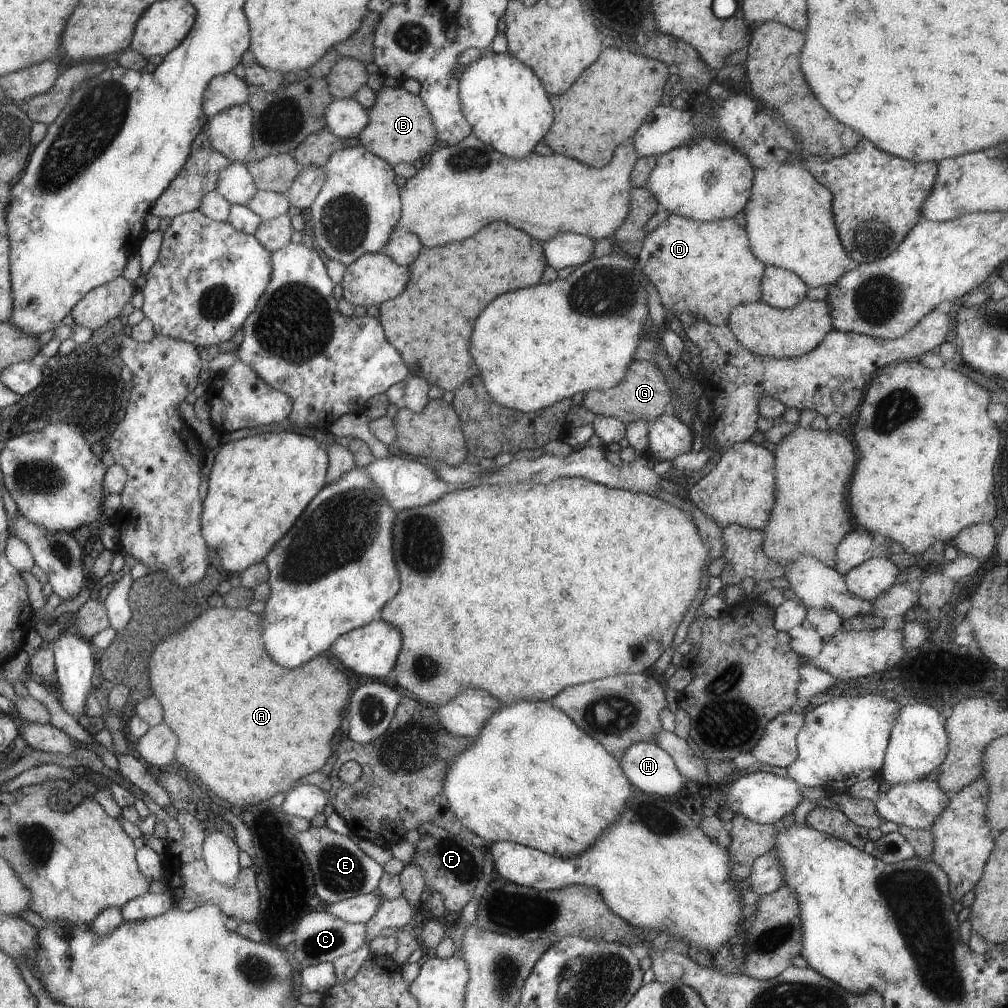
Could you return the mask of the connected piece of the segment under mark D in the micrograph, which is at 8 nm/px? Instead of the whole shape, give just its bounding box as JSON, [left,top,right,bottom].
[637,213,765,325]

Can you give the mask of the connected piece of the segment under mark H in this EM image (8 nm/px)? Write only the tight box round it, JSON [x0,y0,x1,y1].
[620,743,686,796]

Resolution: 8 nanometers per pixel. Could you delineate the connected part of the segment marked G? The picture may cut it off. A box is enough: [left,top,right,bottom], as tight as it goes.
[582,360,672,426]

